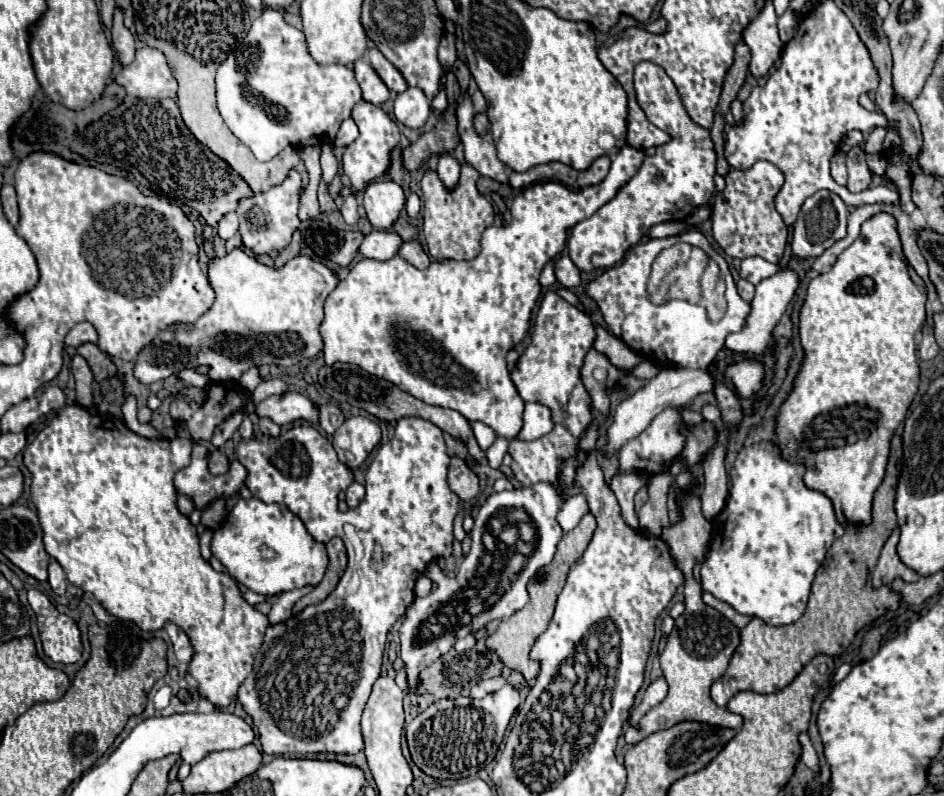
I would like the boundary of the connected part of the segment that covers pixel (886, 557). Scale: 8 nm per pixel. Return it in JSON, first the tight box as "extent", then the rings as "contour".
{"extent":[872,529,920,587],"contour":[[[894,529],[894,533],[890,535],[890,539],[886,541],[886,545],[882,549],[882,555],[878,559],[878,565],[876,565],[874,573],[872,573],[874,587],[888,585],[896,577],[902,577],[904,581],[916,581],[916,579],[920,579],[920,575],[916,571],[912,571],[910,567],[904,567],[904,563],[900,561],[898,553],[896,553],[898,537],[900,537],[900,533],[898,533],[898,529]]]}

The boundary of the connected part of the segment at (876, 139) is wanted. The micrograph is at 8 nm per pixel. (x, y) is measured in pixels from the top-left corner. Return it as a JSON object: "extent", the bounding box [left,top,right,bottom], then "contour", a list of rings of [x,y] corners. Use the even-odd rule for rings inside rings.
{"extent":[864,127,886,153],"contour":[[[876,127],[864,141],[864,151],[866,153],[880,153],[882,151],[882,141],[884,141],[886,131],[882,127]]]}

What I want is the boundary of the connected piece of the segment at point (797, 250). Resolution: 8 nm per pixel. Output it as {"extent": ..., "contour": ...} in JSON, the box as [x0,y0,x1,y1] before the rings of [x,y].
{"extent":[792,191,848,261],"contour":[[[818,191],[808,197],[800,209],[800,215],[794,223],[792,233],[792,255],[800,261],[810,257],[820,257],[828,247],[832,247],[838,239],[846,237],[846,223],[848,223],[848,205],[832,191]]]}

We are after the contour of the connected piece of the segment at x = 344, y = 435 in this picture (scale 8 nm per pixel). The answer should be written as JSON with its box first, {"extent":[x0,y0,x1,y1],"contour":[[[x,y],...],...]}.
{"extent":[332,417,380,469],"contour":[[[350,417],[332,435],[338,459],[350,469],[358,469],[380,441],[380,427],[368,417]]]}

